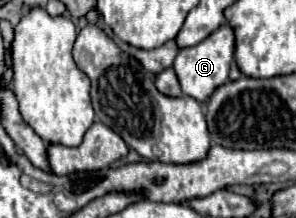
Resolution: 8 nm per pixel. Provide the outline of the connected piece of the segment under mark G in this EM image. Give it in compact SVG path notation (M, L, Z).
M222 25L212 35L208 35L202 43L180 49L180 53L176 55L176 61L174 61L174 71L178 73L178 81L182 85L184 95L190 95L196 101L204 103L218 85L226 83L230 63L234 61L234 47L236 47L234 29L230 25Z

